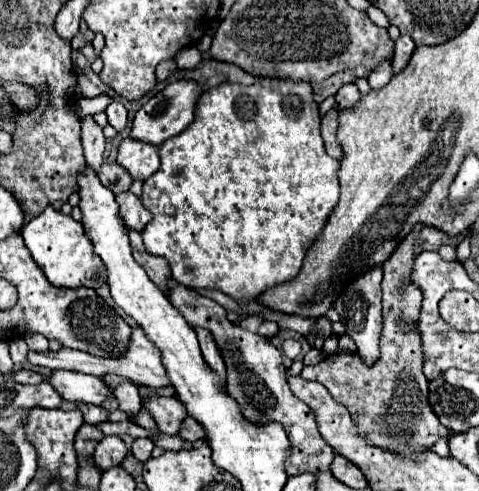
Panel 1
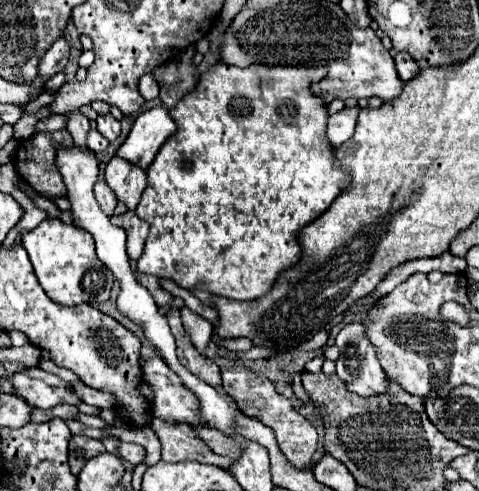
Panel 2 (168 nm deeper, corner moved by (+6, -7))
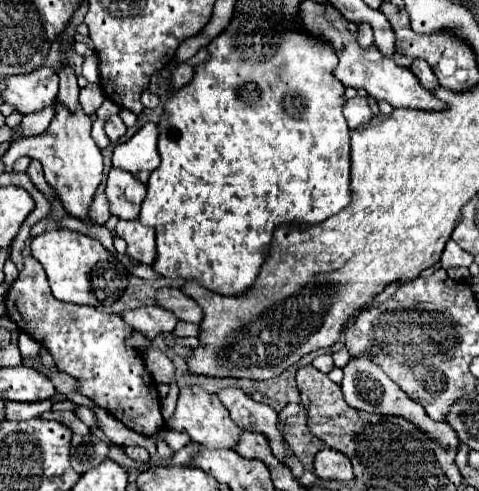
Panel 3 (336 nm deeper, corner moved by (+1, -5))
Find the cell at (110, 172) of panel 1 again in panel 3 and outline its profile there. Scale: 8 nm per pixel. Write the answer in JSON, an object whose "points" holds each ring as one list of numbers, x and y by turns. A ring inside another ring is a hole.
{"points":[[99,194,93,200,93,206,89,206,89,220,97,226,105,226,109,218,109,204,107,204,107,196]]}

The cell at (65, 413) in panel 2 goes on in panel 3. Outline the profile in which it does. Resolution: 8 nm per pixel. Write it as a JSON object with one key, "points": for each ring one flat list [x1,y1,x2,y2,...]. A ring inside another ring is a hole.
{"points":[[51,400,45,402,5,402,5,420,31,420,51,410]]}

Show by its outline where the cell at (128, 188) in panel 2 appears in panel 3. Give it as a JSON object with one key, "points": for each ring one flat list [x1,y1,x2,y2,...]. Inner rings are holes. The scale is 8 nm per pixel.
{"points":[[111,168,105,196,109,198,109,210,113,216,119,220,135,220,139,216,145,192,147,188,133,174]]}

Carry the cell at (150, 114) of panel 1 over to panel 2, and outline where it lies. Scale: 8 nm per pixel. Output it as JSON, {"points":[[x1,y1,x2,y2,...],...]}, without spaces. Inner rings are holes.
{"points":[[166,106,152,108,148,112,142,112,126,142,118,148,116,156,130,160,132,164,138,164,142,168,148,168,162,144,176,132,176,122,172,120]]}

